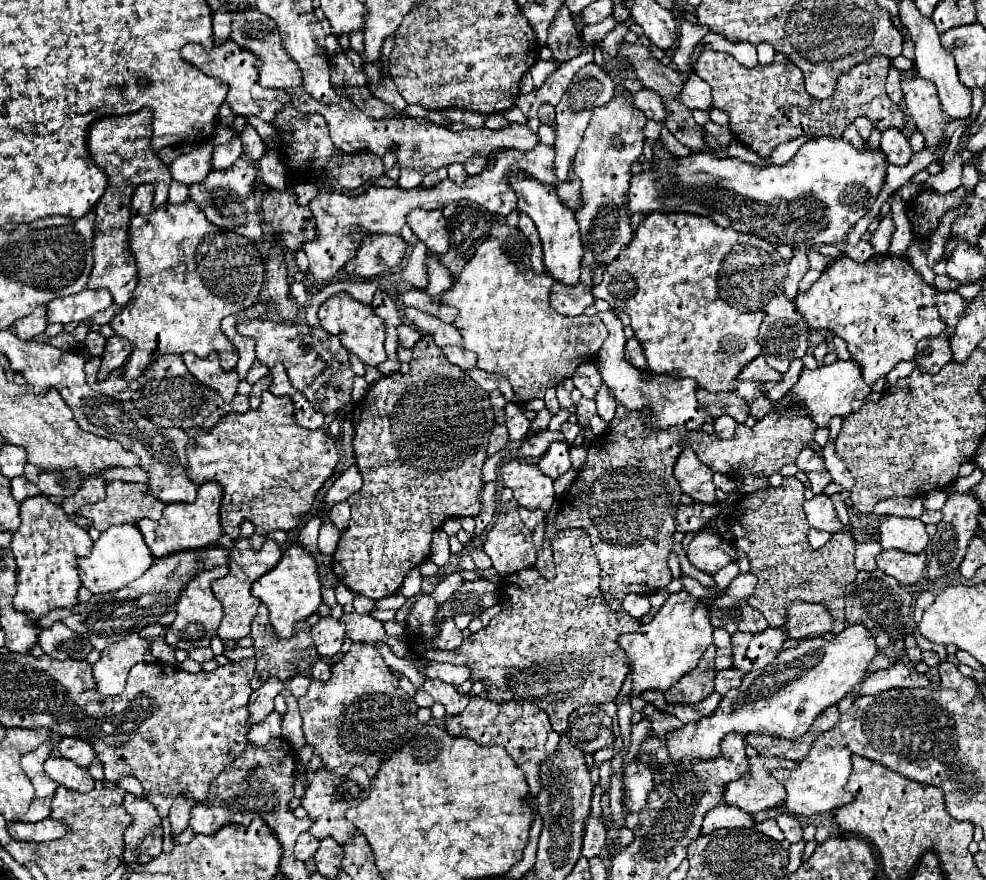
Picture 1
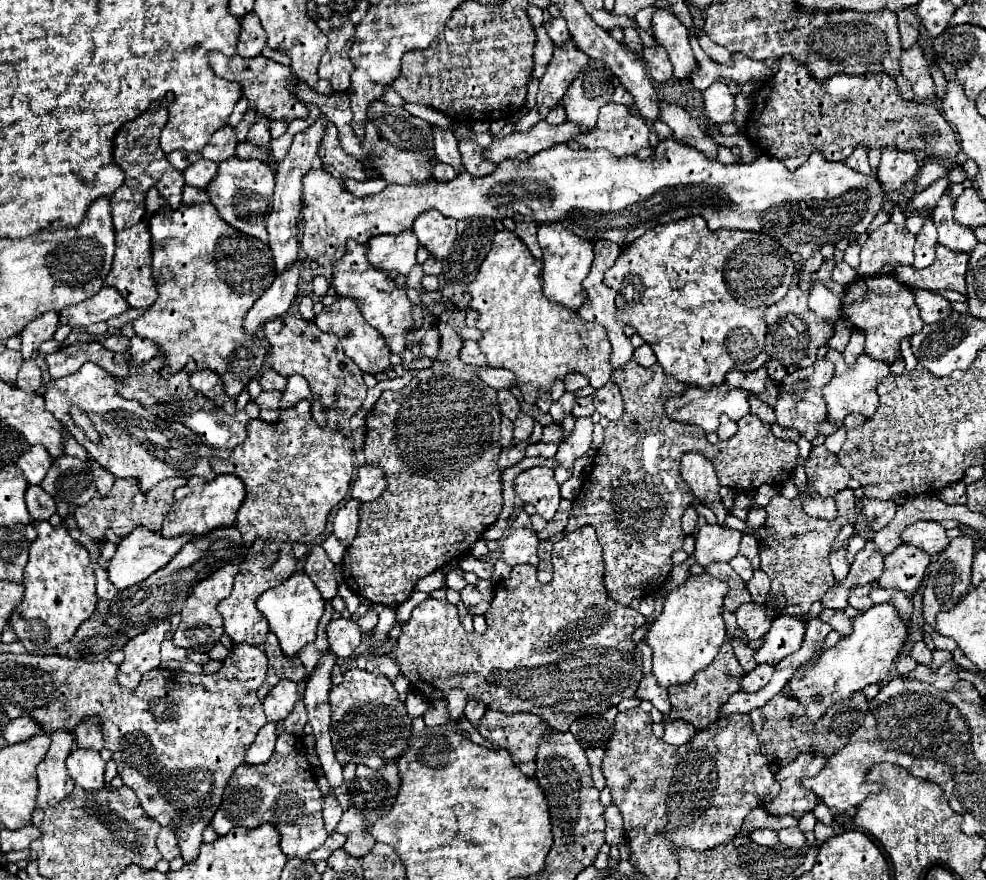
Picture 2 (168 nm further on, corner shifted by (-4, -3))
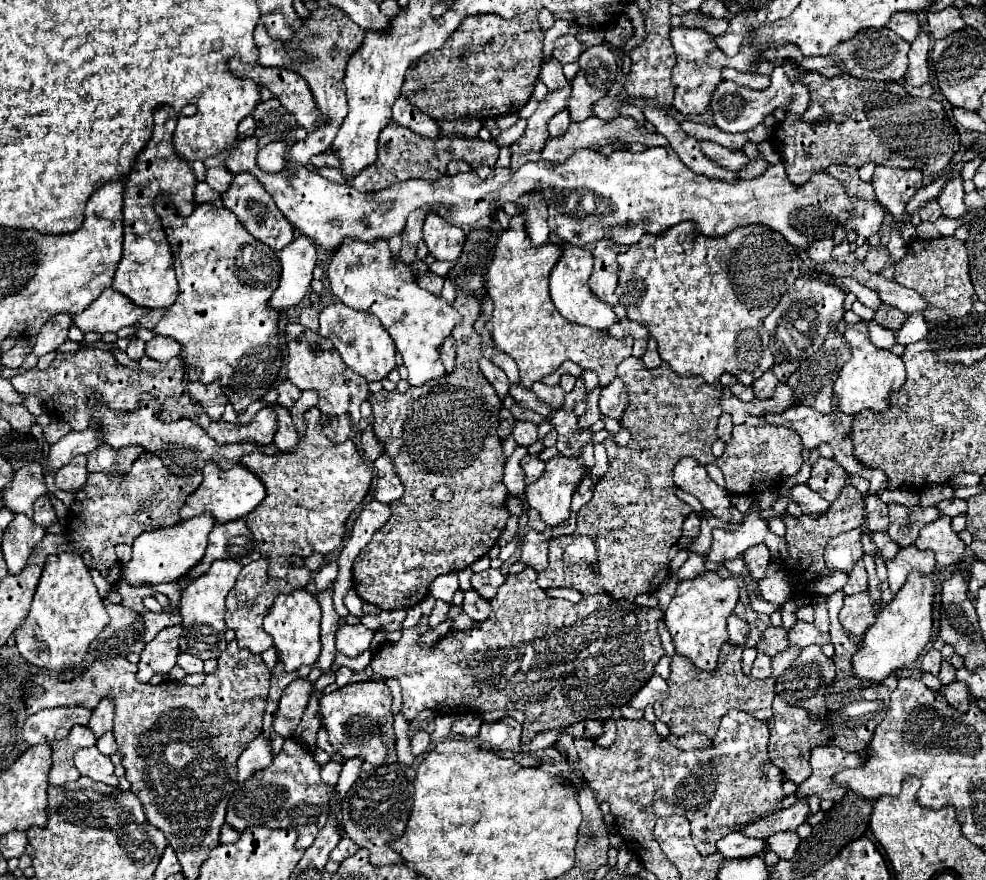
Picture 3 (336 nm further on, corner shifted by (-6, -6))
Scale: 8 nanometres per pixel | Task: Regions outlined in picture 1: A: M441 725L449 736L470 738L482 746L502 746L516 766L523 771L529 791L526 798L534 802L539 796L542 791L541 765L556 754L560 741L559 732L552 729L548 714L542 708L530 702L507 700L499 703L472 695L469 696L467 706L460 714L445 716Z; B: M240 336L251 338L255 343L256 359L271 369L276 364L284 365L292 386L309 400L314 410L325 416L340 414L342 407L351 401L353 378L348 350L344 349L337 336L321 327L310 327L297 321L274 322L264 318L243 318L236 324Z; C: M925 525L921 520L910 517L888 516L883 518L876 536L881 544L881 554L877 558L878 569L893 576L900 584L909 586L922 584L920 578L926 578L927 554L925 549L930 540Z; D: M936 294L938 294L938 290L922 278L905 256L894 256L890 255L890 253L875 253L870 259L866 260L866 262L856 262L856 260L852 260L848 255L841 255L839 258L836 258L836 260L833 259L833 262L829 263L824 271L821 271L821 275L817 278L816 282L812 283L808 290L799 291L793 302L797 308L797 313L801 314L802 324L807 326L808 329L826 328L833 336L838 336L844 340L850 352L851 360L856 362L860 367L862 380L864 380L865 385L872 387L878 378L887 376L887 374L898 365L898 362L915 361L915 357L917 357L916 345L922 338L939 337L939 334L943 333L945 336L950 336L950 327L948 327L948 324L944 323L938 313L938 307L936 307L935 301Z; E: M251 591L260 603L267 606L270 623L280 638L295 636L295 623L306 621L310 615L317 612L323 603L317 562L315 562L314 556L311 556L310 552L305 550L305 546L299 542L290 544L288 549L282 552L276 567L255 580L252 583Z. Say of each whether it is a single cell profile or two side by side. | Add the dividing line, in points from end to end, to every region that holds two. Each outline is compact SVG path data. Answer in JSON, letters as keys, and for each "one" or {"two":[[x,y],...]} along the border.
{"A":"one","B":"one","C":{"two":[[882,551],[892,548],[911,553],[924,551]]},"D":"one","E":"one"}

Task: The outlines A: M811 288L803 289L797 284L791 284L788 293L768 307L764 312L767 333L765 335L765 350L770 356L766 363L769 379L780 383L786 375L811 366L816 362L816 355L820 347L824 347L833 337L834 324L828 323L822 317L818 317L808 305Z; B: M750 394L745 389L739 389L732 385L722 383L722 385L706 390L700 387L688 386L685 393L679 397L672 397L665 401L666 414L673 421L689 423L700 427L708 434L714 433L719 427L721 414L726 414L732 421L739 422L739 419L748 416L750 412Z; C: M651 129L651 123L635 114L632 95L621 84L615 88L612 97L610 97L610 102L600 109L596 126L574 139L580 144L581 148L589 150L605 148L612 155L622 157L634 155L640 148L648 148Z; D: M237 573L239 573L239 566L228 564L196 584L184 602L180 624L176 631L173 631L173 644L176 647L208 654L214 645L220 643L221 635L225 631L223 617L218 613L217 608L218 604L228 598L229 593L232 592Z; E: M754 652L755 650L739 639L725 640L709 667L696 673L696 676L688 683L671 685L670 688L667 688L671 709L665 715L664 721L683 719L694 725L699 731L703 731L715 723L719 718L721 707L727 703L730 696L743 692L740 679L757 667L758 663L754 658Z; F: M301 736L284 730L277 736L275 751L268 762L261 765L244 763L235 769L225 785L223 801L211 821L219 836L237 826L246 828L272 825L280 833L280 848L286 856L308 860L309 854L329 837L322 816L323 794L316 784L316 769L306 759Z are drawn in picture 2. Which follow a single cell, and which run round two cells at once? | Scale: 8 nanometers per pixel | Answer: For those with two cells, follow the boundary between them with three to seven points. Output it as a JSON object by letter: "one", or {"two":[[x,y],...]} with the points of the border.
{"A":"one","B":"one","C":{"two":[[608,102],[624,104],[633,111]]},"D":"one","E":{"two":[[731,640],[730,644],[733,653],[745,673]]},"F":"one"}

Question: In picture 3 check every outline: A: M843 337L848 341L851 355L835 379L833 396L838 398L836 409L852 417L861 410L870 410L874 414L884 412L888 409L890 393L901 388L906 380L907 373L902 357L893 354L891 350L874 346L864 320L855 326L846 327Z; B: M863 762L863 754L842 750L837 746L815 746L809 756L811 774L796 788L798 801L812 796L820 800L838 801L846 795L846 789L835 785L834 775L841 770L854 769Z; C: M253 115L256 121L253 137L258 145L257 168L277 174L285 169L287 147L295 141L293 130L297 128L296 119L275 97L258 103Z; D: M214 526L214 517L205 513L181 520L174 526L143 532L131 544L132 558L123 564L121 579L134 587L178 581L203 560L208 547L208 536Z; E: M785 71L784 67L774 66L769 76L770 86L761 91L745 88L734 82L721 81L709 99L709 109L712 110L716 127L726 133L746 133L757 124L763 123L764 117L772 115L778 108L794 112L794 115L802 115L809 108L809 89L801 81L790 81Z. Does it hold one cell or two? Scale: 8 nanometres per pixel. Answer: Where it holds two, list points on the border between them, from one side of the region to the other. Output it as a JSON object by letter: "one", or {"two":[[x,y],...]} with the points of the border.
{"A":"one","B":"one","C":{"two":[[287,146],[281,141],[274,140],[258,149]]},"D":"one","E":"one"}

